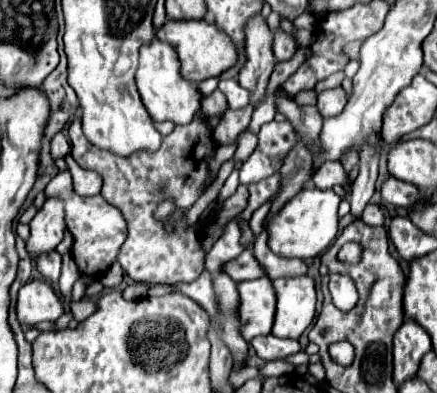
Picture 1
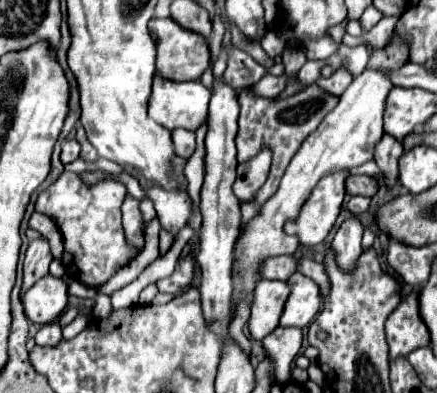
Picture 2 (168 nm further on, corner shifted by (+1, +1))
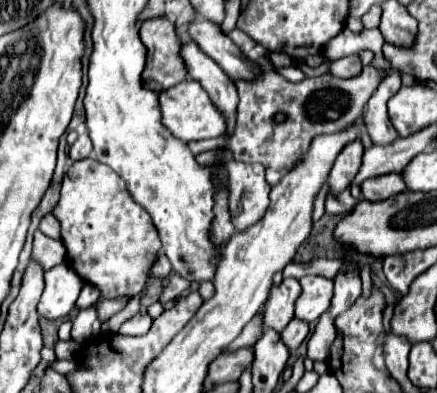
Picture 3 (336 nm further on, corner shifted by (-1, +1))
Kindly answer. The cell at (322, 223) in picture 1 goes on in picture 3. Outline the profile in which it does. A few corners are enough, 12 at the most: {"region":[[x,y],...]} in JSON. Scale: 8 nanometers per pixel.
{"region":[[351,142],[337,156],[329,174],[329,194],[351,186],[361,166],[361,142]]}

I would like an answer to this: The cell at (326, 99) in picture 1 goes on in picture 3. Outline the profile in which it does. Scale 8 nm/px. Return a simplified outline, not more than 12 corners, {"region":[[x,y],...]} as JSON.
{"region":[[359,56],[333,60],[329,74],[355,78],[363,70]]}

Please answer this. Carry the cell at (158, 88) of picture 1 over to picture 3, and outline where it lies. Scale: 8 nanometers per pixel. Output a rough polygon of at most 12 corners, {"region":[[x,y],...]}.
{"region":[[195,80],[159,94],[163,126],[183,140],[219,138],[225,118]]}

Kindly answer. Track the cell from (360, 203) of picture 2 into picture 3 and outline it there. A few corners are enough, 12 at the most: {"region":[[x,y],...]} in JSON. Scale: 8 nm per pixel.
{"region":[[345,190],[339,196],[327,196],[329,214],[349,214],[357,206],[357,198]]}

